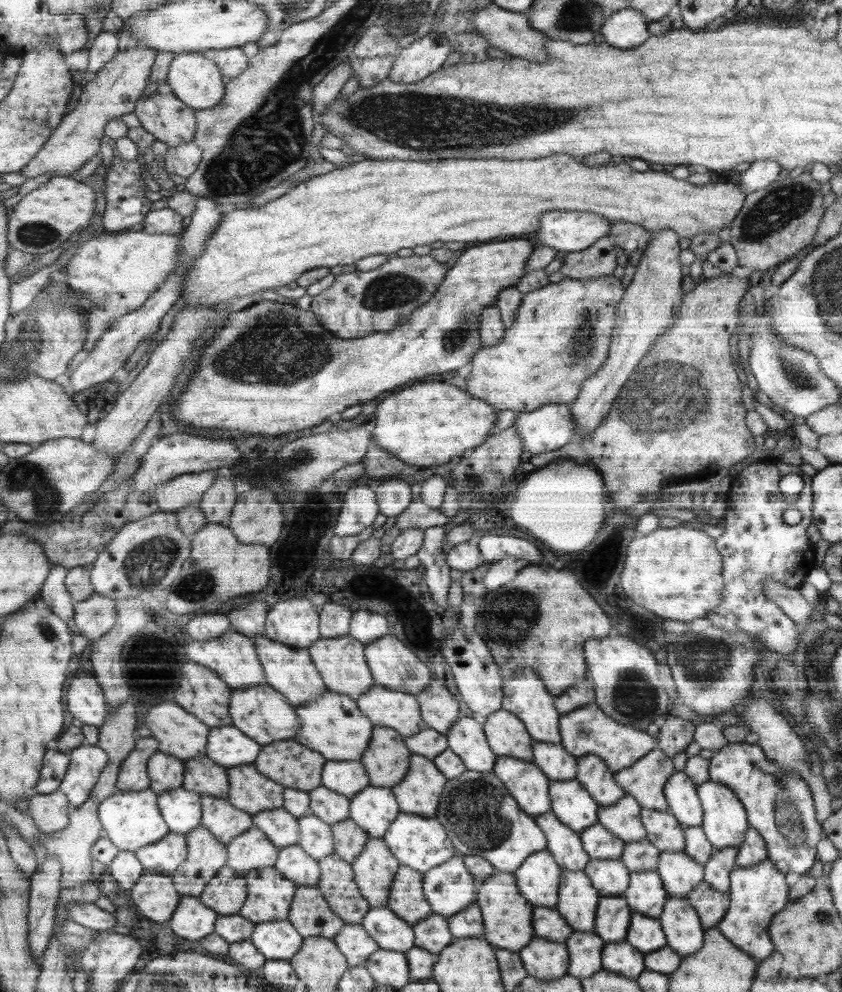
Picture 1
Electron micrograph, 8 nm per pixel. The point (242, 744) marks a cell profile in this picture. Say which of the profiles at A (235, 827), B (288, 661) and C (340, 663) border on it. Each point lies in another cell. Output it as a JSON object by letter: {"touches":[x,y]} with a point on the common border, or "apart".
{"A":"apart","B":"apart","C":"apart"}

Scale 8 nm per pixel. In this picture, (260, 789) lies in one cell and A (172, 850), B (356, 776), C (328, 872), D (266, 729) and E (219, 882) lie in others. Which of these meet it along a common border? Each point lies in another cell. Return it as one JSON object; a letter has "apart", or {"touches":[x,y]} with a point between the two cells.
{"A":"apart","B":"apart","C":"apart","D":"apart","E":"apart"}

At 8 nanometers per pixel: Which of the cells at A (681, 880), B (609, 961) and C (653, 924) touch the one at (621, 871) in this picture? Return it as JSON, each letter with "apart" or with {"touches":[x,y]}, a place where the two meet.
{"A":"apart","B":"apart","C":"apart"}

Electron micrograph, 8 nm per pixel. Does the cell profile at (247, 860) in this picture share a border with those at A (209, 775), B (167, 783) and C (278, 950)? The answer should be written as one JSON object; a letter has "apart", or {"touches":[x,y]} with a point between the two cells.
{"A":"apart","B":"apart","C":"apart"}

